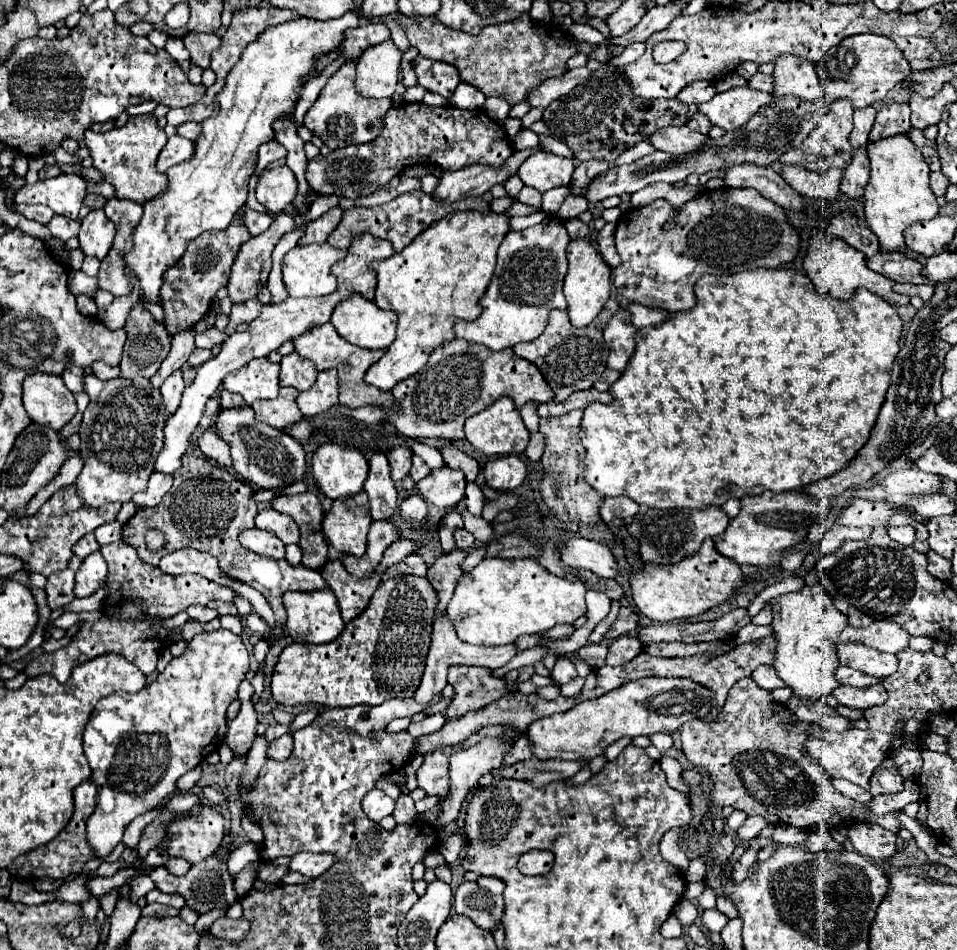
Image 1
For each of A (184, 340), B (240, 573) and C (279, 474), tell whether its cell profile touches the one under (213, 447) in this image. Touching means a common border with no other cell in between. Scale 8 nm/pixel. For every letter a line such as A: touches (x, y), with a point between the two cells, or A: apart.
A: apart
B: touches (217, 462)
C: touches (226, 443)

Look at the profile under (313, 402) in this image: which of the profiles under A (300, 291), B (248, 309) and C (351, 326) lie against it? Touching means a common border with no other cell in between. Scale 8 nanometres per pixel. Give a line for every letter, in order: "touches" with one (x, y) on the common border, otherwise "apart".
A: apart
B: apart
C: apart

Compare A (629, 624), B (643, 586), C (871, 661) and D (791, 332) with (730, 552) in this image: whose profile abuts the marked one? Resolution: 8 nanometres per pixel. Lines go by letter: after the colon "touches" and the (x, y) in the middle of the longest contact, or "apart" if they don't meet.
A: apart
B: touches (722, 554)
C: apart
D: touches (768, 490)

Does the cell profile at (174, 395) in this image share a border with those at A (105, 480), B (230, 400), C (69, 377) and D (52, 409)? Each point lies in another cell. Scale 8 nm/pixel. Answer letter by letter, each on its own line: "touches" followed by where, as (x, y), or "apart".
A: touches (161, 403)
B: apart
C: apart
D: apart

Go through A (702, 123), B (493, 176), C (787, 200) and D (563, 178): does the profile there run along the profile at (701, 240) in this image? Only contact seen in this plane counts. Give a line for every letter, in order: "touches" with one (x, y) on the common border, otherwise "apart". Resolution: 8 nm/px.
A: apart
B: apart
C: touches (758, 193)
D: apart

